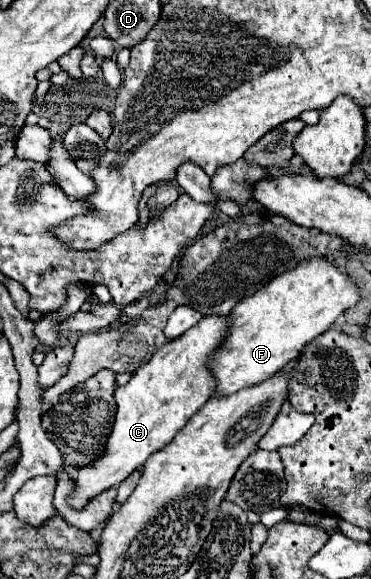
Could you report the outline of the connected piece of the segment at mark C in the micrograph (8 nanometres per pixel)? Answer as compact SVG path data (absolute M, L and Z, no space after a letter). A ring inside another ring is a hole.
M207 315L195 327L185 331L179 339L169 341L161 347L143 367L139 367L131 381L125 387L115 389L115 423L111 427L105 455L89 467L77 467L73 477L73 491L67 497L67 503L73 509L85 507L89 499L95 499L99 493L119 485L129 477L137 467L141 467L149 455L163 449L173 441L177 431L181 431L191 415L211 397L215 379L209 375L205 363L209 353L213 353L227 333L227 317Z

